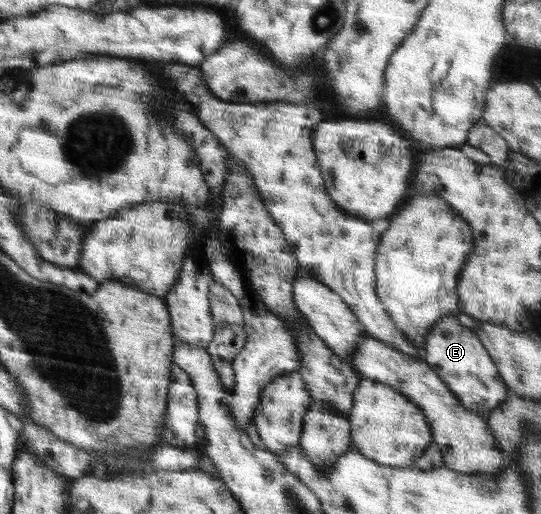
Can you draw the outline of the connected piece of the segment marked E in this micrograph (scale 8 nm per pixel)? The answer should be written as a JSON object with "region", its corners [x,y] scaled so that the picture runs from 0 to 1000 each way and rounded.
{"region":[[[841,611],[823,615],[795,640],[784,683],[782,702],[828,749],[860,796],[900,813],[911,796],[943,770],[919,712],[880,646],[854,634]]]}

